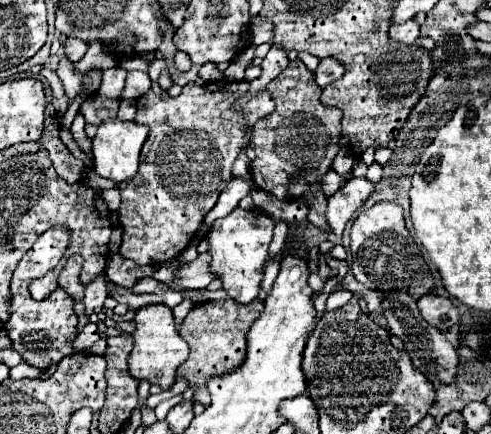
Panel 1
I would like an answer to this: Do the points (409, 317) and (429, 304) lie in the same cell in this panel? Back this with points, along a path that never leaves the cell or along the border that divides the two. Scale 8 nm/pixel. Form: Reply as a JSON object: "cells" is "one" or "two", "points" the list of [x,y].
{"cells":"two","points":[[417,300],[417,306],[420,315],[422,315],[422,317],[428,323],[430,323],[430,325],[437,327],[444,334]]}

